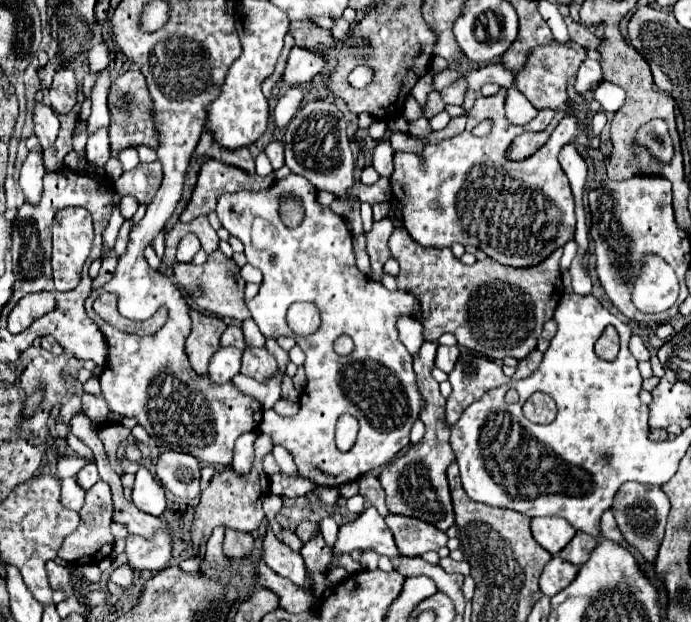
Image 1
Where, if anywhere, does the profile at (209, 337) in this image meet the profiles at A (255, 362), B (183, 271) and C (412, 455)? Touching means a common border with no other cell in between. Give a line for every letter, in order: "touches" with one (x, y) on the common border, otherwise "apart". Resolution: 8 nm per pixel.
A: apart
B: touches (205, 311)
C: apart

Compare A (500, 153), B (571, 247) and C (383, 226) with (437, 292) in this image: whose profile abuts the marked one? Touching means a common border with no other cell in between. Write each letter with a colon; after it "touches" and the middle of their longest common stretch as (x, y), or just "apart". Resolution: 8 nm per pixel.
A: touches (522, 266)
B: touches (560, 259)
C: touches (388, 241)

